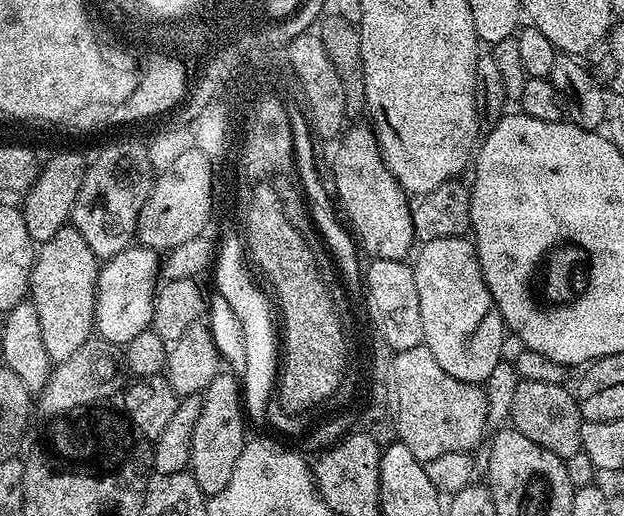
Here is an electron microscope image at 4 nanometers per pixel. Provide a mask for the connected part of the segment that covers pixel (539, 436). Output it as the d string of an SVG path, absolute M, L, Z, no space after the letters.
M520 380L514 393L514 402L510 417L511 427L526 434L530 442L538 442L550 454L566 461L570 454L578 454L580 450L580 411L576 405L576 397L571 391L567 392L564 384L550 382L530 382Z

